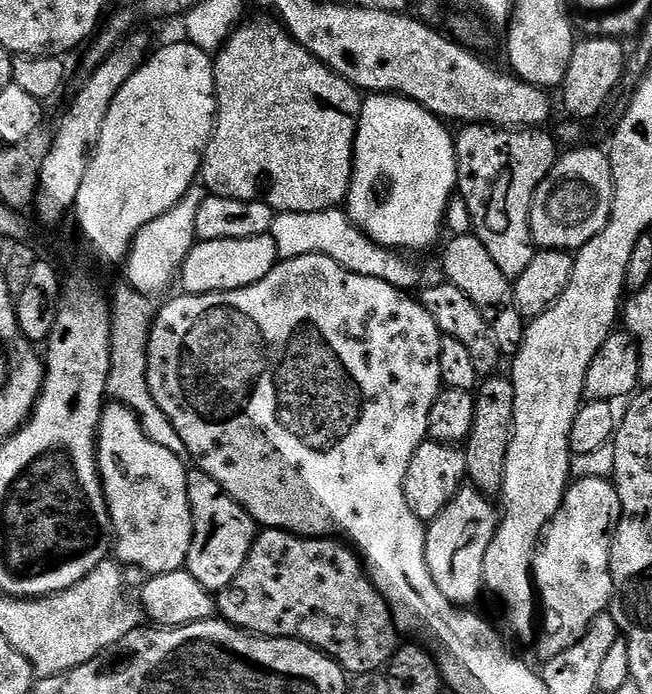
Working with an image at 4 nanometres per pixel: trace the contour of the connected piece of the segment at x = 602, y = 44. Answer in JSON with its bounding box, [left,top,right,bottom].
[562,36,626,120]

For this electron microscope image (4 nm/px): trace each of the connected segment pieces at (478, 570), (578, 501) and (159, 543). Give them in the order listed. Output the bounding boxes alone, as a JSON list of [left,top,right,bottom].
[[427,486,498,606],[532,477,620,662],[96,402,194,577]]

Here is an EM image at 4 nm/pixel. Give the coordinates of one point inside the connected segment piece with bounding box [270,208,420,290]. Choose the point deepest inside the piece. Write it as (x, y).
(331, 233)

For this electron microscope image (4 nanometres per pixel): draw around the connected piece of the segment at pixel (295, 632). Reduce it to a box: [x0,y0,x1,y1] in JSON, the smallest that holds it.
[218,528,398,677]

